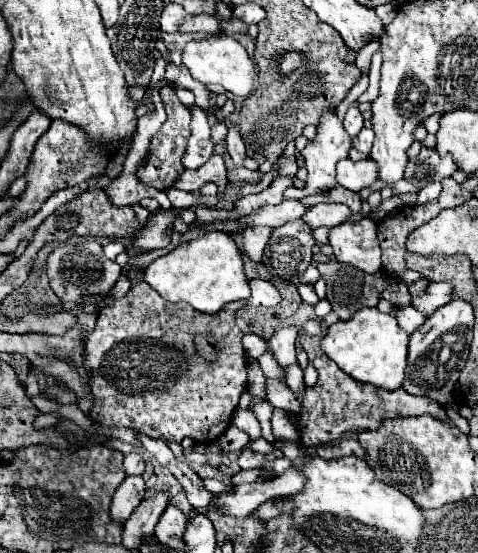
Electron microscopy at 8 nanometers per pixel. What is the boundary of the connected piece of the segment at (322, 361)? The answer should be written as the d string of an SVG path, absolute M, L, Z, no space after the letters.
M325 354L315 358L315 368L319 372L319 380L315 388L307 388L305 396L299 398L303 406L303 414L297 420L297 426L301 428L301 442L311 442L315 446L329 444L331 440L341 438L349 430L377 430L383 426L383 420L403 418L403 416L429 414L441 422L451 424L445 408L427 396L413 396L403 388L389 392L389 390L377 390L375 386L369 384L361 384L343 370L339 370L339 366L333 364L333 360Z

